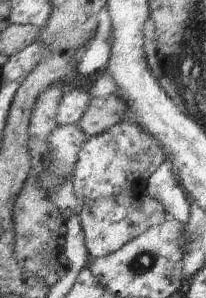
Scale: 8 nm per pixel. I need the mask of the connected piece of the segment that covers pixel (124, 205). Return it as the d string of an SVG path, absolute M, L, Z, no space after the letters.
M120 193L108 199L96 199L96 201L85 203L79 216L86 249L91 259L98 259L118 251L125 243L148 231L148 228L162 223L167 217L160 202L138 193L131 196Z

